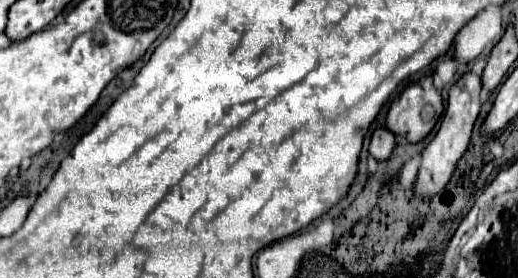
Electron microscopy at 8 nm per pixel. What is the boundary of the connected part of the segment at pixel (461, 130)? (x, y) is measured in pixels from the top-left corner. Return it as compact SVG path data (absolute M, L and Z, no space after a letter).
M472 73L462 75L456 81L456 85L450 87L448 109L446 109L446 115L440 123L440 131L422 151L422 163L420 163L420 169L416 175L416 183L414 183L414 199L428 201L450 183L458 161L464 157L464 153L470 145L472 129L474 129L474 123L476 123L478 113L480 113L480 89L482 89L480 77L476 77Z

